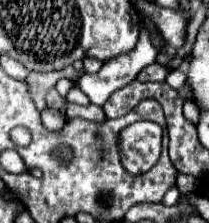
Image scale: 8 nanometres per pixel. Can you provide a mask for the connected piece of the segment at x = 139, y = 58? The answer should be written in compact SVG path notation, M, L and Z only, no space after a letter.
M141 23L141 39L135 51L109 60L95 74L84 74L78 80L78 88L89 97L91 103L102 107L115 91L135 81L137 75L155 61L157 55L159 51L151 45L149 33Z

